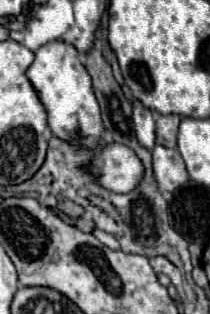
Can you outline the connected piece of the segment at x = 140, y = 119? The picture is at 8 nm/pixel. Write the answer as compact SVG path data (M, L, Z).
M135 101L135 105L133 105L133 123L135 123L137 141L145 149L151 151L155 147L155 121L153 121L151 111L147 107L143 107L139 101Z

